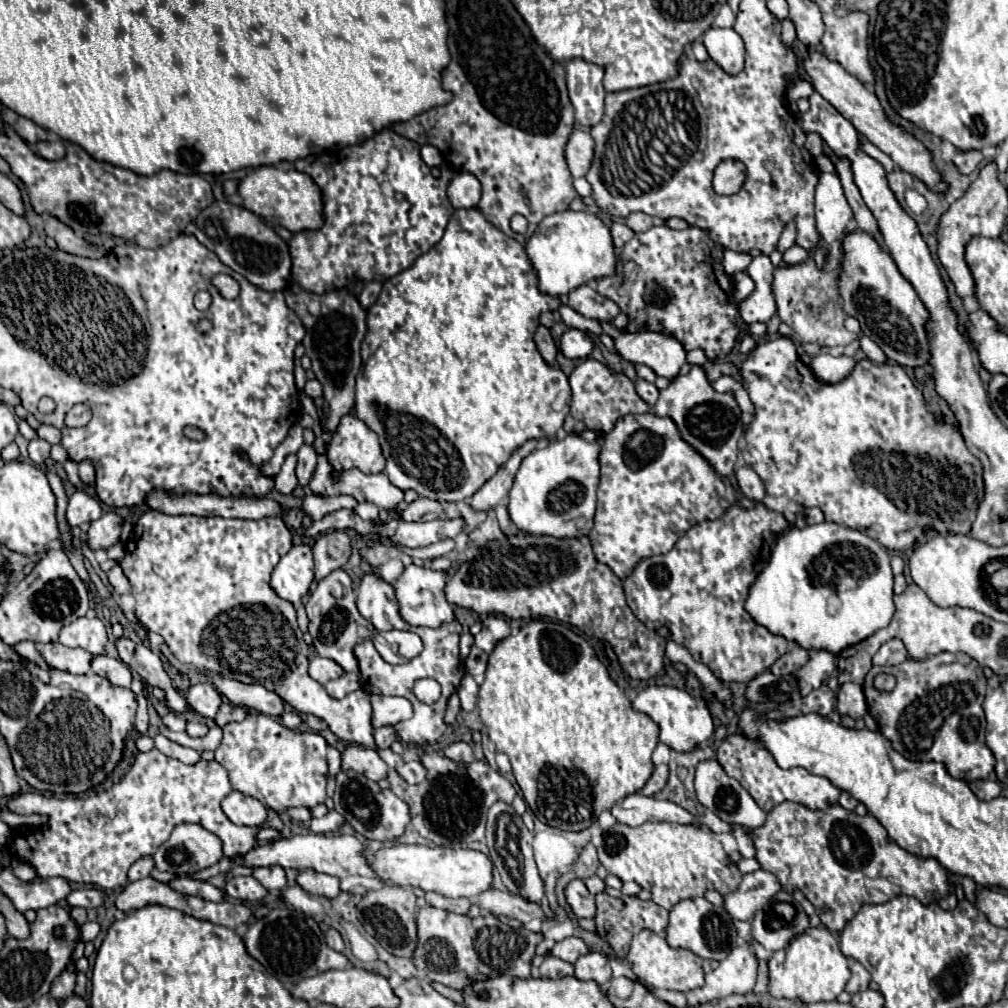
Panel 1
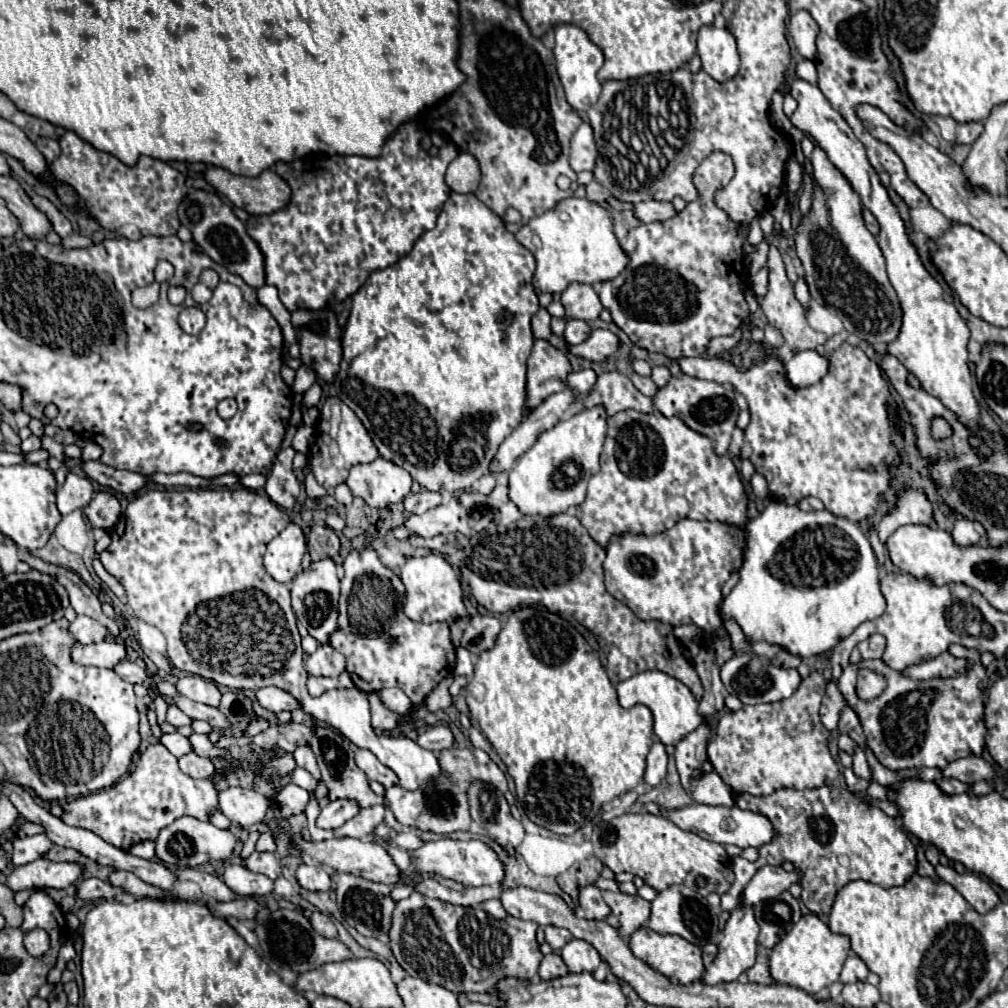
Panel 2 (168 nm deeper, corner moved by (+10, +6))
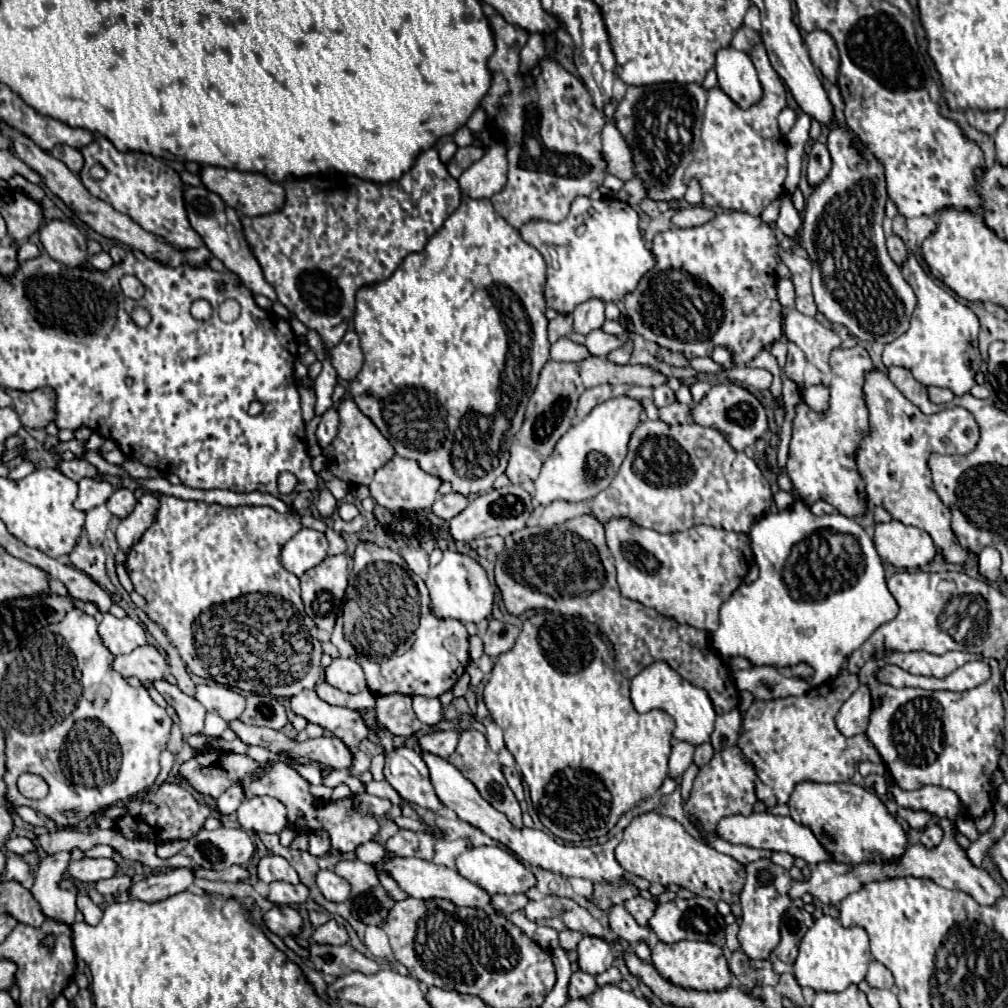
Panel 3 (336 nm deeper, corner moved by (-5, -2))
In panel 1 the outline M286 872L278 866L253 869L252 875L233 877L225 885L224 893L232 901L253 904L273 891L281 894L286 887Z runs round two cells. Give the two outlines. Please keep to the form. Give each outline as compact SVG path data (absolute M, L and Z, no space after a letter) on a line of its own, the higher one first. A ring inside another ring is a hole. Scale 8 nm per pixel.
M278 866L263 867L253 869L252 877L259 881L267 892L273 894L273 891L278 891L281 894L282 890L286 887L286 872Z
M252 875L233 877L225 885L224 893L232 901L253 904L251 901L259 901L263 897L269 897L267 889L260 885Z

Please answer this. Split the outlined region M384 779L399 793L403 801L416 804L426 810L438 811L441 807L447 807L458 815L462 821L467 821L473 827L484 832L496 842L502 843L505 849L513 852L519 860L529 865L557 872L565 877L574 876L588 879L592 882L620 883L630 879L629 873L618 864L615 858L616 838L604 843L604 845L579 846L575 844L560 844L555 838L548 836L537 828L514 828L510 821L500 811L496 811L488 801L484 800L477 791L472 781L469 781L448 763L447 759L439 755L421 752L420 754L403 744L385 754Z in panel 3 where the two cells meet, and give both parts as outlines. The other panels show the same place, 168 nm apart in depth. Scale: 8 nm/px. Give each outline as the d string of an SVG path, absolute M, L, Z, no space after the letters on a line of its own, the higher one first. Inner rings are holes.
M398 744L385 757L384 779L403 801L433 812L443 807L430 782L428 766L416 751Z
M421 752L419 755L428 766L430 782L442 806L451 809L458 815L459 819L467 821L496 842L502 843L505 849L513 852L524 863L548 869L550 872L557 872L565 877L574 876L592 882L614 884L630 879L629 873L616 861L616 838L612 837L604 845L596 844L583 847L575 844L557 843L554 837L548 836L547 833L537 828L529 829L525 826L514 828L503 813L496 811L495 807L492 807L488 801L480 796L474 783L466 779L456 767L453 767L452 763L448 763L447 759L441 758L439 755L428 754L428 752Z

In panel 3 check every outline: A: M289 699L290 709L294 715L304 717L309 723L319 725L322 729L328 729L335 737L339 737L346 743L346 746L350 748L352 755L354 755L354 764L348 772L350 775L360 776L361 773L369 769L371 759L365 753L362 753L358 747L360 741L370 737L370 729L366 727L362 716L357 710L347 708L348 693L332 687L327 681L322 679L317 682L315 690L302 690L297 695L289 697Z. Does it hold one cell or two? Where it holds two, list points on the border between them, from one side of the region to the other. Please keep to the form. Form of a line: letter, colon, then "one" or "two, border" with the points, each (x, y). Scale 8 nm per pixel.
A: two, border (315, 690), (329, 704), (346, 707)

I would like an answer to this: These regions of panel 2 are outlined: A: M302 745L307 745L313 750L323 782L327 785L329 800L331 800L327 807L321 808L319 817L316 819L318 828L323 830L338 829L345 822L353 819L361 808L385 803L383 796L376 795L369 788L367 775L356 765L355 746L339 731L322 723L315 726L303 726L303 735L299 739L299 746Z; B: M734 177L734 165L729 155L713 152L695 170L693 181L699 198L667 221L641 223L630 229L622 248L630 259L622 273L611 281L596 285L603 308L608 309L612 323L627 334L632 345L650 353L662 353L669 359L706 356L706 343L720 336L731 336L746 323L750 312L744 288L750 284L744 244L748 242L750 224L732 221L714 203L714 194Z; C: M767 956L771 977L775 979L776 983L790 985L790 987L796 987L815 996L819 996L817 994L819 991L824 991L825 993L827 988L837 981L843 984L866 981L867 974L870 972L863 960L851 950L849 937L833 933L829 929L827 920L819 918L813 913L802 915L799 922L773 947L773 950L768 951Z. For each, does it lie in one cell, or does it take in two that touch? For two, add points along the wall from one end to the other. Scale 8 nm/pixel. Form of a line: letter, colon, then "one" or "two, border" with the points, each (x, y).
A: two, border (331, 800), (336, 797), (353, 798), (361, 807)
B: one
C: two, border (850, 949), (842, 965), (839, 980)

